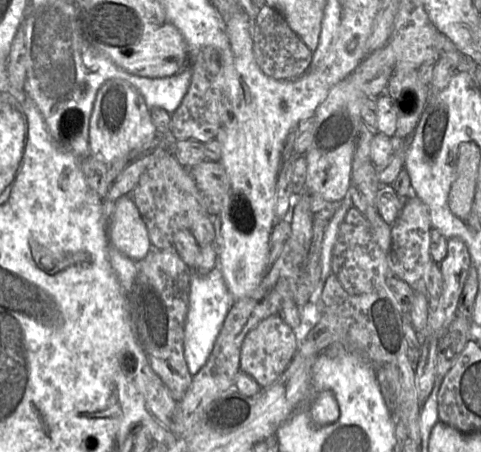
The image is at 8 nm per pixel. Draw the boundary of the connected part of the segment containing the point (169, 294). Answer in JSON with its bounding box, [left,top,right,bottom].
[127,248,196,402]

